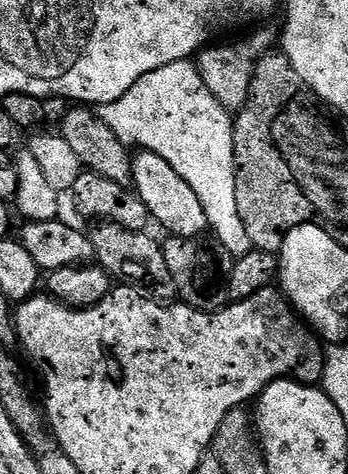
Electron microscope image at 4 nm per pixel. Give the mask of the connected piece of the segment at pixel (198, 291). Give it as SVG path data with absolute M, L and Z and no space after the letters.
M169 235L167 239L163 241L166 267L174 278L177 297L199 312L221 312L227 308L230 303L230 270L234 258L226 250L226 246L222 246L222 242L215 238L199 236L182 238Z

